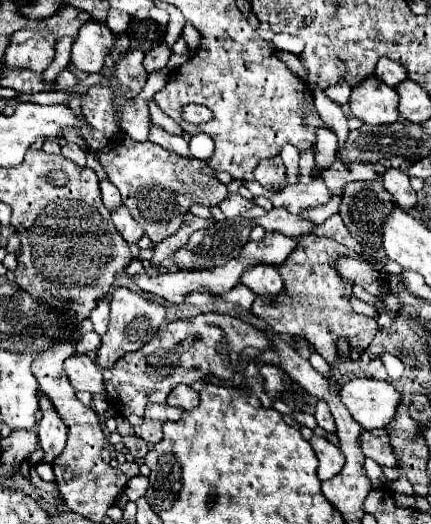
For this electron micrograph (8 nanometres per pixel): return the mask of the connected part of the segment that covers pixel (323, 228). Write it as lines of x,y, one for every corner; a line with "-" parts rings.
331,215
323,225
319,225
319,229
315,231
315,235
331,237
331,239
335,239
337,243
345,245
347,249
351,249
351,251
357,251
357,253
361,253
362,251
362,245
359,245
359,241
353,239
353,235
351,235
349,229
345,227
341,215

